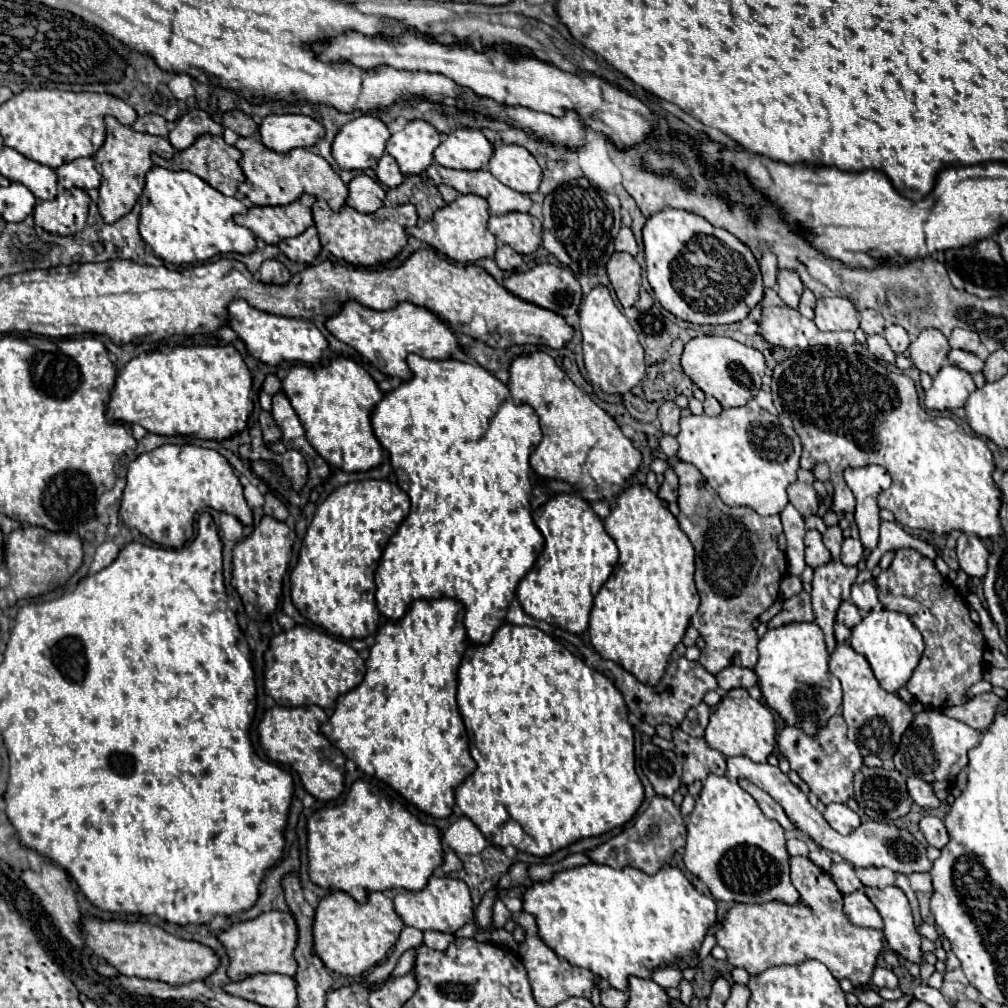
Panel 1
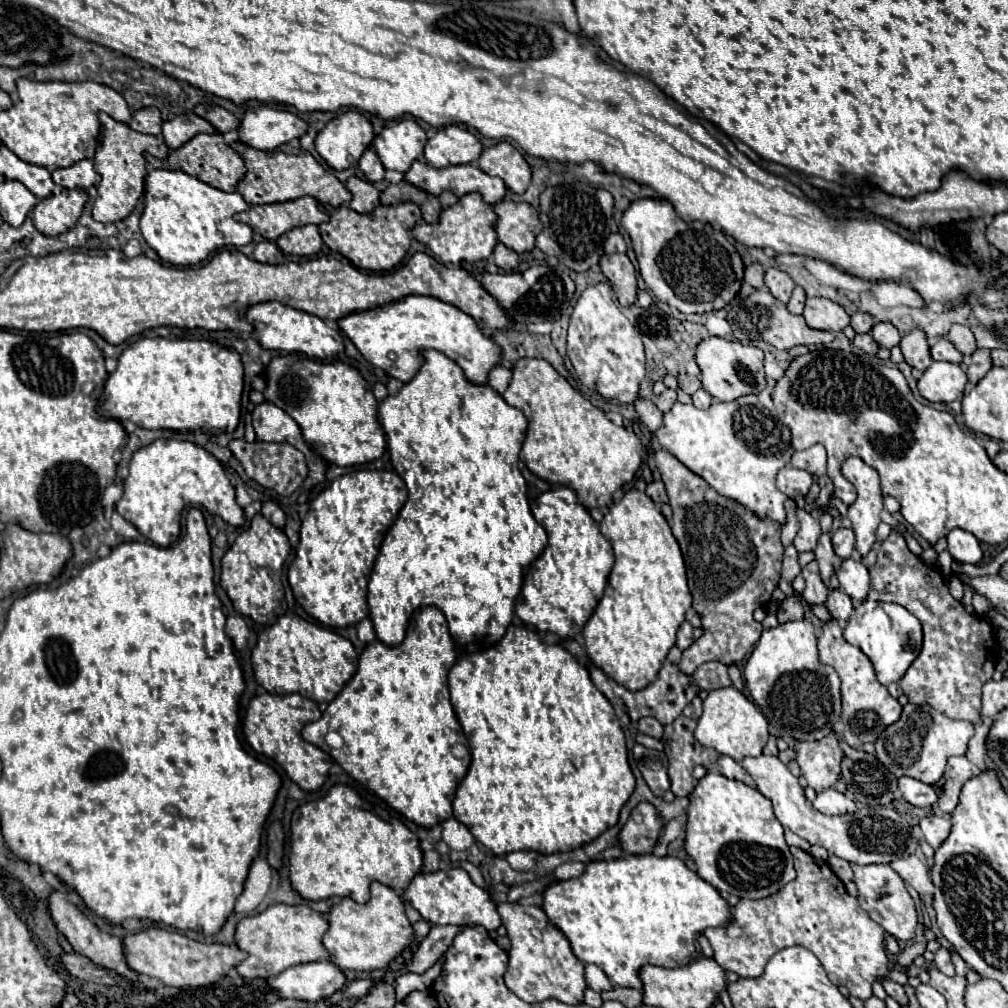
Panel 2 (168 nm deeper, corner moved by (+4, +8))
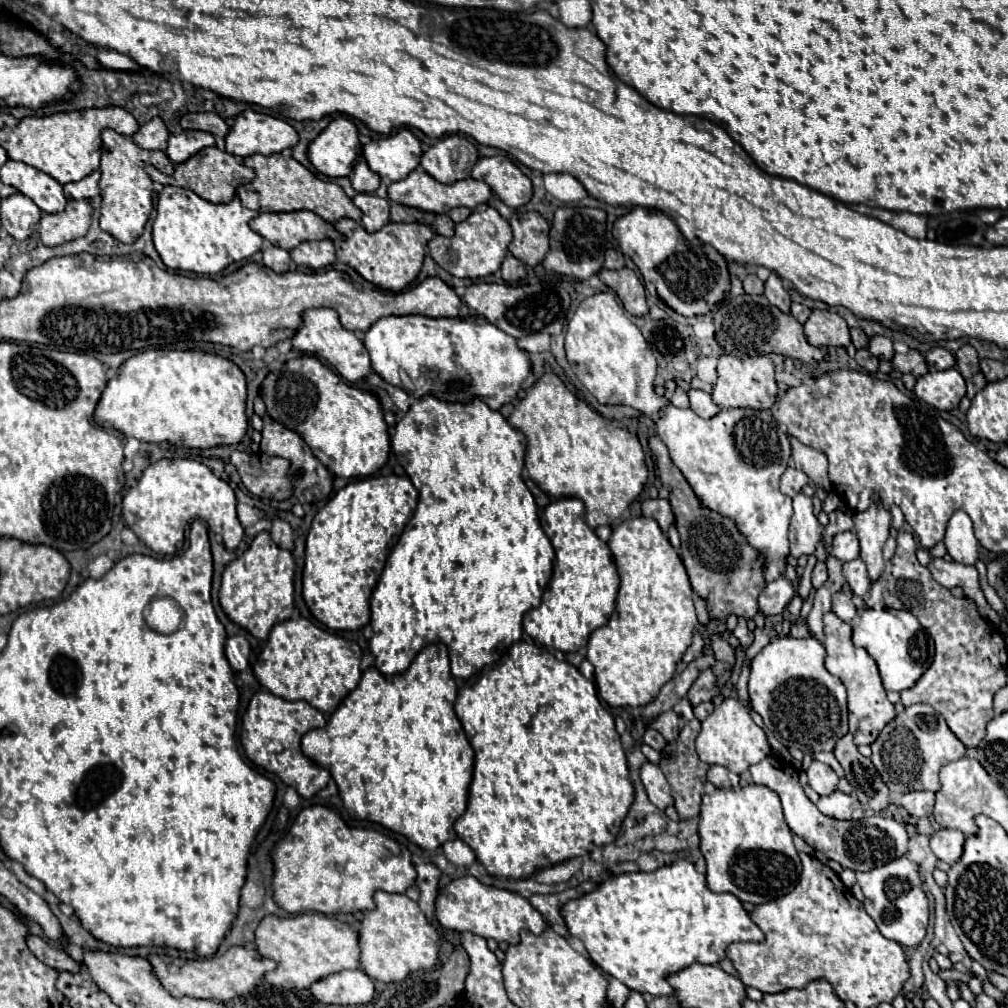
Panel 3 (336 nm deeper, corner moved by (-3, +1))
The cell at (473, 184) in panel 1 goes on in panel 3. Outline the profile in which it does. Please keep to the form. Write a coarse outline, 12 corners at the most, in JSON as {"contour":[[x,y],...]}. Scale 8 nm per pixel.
{"contour":[[421,167],[391,183],[391,201],[431,213],[475,209],[493,197],[485,181],[451,185]]}

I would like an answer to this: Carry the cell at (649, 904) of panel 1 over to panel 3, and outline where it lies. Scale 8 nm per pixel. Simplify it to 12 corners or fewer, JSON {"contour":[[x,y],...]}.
{"contour":[[693,863],[619,873],[561,915],[629,989],[761,929]]}

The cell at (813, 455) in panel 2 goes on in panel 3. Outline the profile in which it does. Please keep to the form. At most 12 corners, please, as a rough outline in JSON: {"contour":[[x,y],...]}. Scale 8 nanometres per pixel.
{"contour":[[791,439],[795,467],[811,483],[829,491],[823,451]]}

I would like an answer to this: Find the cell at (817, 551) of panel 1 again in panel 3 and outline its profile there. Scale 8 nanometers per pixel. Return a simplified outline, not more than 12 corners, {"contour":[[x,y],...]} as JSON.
{"contour":[[803,493],[793,497],[791,557],[813,555],[823,525]]}

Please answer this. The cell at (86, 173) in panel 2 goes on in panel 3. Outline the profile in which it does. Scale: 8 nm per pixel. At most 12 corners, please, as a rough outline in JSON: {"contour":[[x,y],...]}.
{"contour":[[101,173],[67,183],[67,199],[91,199],[101,193]]}

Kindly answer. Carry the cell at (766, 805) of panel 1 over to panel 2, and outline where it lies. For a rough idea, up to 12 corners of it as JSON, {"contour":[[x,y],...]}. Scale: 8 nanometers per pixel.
{"contour":[[720,756],[716,770],[726,778],[756,786],[750,774],[732,758]]}

